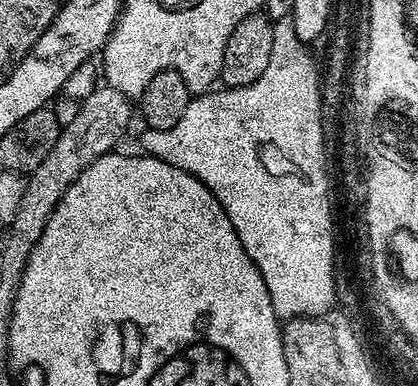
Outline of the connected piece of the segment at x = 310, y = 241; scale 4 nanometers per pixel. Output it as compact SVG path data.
M281 20L274 25L274 44L272 45L271 60L263 74L250 86L217 88L212 92L206 92L190 97L187 104L187 112L175 124L166 130L142 129L140 149L148 157L158 158L199 180L212 192L215 200L227 212L227 216L233 218L237 229L241 233L242 242L248 247L253 258L260 262L261 270L264 271L269 289L273 291L273 302L276 302L277 310L281 314L293 314L298 311L321 311L329 306L332 297L332 283L330 282L330 233L329 216L326 209L325 198L325 175L322 174L321 156L321 132L318 126L318 109L321 107L321 75L319 73L319 62L309 55L310 47L302 42L301 37L295 32L292 21Z

